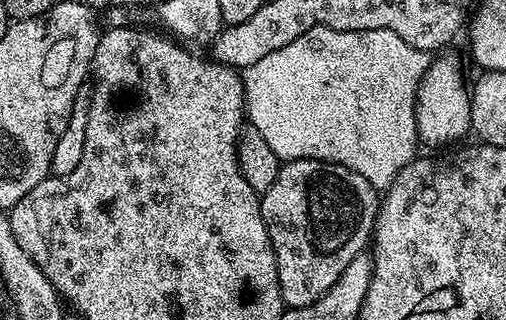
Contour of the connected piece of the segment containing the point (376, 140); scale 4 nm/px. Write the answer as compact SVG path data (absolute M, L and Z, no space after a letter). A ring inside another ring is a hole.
M312 27L307 29L307 33L303 33L299 37L295 37L295 41L291 41L291 45L283 45L283 49L275 49L275 53L267 53L267 57L263 57L263 61L255 61L255 65L244 68L243 82L245 85L245 113L248 122L262 135L263 140L274 150L281 161L291 159L322 159L325 163L338 163L347 169L351 169L355 173L359 173L359 177L367 177L367 181L371 181L371 185L378 189L388 189L393 184L393 178L405 168L418 154L419 140L417 137L417 88L421 85L421 79L425 75L425 70L431 62L430 52L420 51L411 45L407 45L407 41L403 41L403 37L399 37L395 33L391 33L387 29L375 29L374 31L340 31L339 29L331 29L330 27Z

